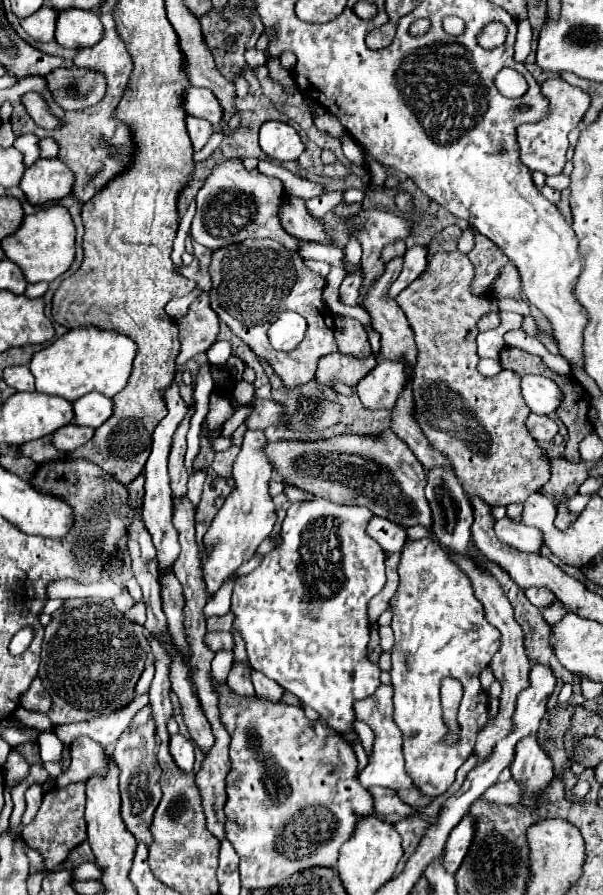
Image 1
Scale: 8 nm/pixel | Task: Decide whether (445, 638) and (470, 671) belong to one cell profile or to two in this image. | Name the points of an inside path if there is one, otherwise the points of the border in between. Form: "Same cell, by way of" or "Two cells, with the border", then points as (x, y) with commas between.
Same cell, by way of (453, 630), (459, 638), (455, 658)

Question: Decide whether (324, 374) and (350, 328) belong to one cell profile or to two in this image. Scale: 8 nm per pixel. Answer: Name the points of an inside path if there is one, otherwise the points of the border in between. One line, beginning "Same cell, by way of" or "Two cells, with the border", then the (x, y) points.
Two cells, with the border (337, 352), (343, 354), (350, 354), (351, 356), (356, 356), (359, 358), (367, 357), (371, 352)

